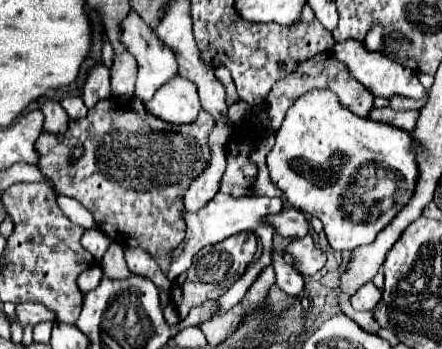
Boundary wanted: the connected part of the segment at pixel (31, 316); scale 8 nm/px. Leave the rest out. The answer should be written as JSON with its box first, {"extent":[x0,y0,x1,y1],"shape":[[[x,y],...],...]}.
{"extent":[16,303,55,327],"shape":[[[20,303],[16,305],[16,315],[23,327],[37,325],[41,321],[55,321],[55,313],[35,305],[35,303]]]}

